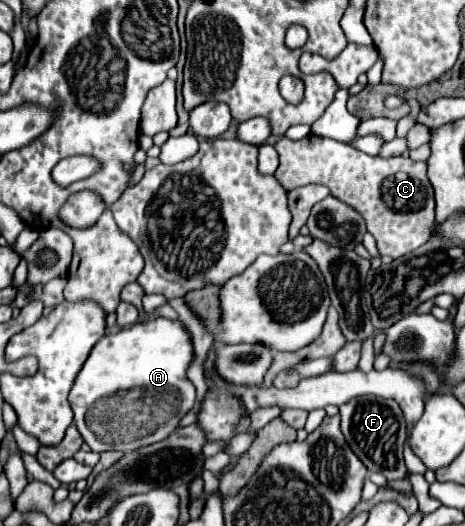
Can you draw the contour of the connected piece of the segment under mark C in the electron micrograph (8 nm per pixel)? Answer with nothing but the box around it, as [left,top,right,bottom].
[275,135,435,259]

